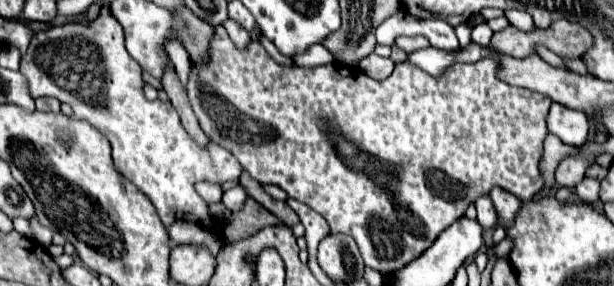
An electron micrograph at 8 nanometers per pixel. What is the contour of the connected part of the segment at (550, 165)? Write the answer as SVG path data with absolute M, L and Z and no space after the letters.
M548 134L546 140L544 140L544 156L542 156L542 168L540 168L540 174L544 178L544 190L550 190L556 186L556 178L554 178L554 172L558 168L558 164L568 158L568 156L580 156L582 148L574 148L574 146L568 146L564 144L558 136L554 134Z

